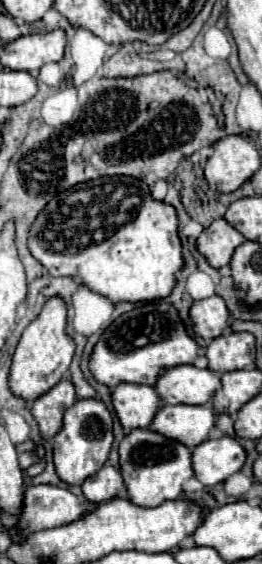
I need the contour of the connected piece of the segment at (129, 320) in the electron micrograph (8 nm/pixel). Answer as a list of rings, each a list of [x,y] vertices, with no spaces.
[[[163,300],[147,302],[121,314],[111,326],[105,328],[89,356],[89,370],[97,382],[109,388],[119,382],[155,386],[161,370],[191,364],[197,358],[197,350],[199,346],[185,332],[173,304]]]

